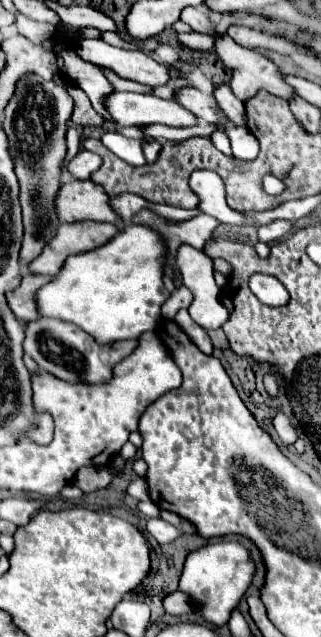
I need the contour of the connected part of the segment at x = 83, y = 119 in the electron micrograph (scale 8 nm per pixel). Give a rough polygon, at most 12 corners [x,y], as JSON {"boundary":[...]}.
{"boundary":[[75,84],[67,92],[75,100],[71,120],[77,126],[101,126],[87,94]]}

